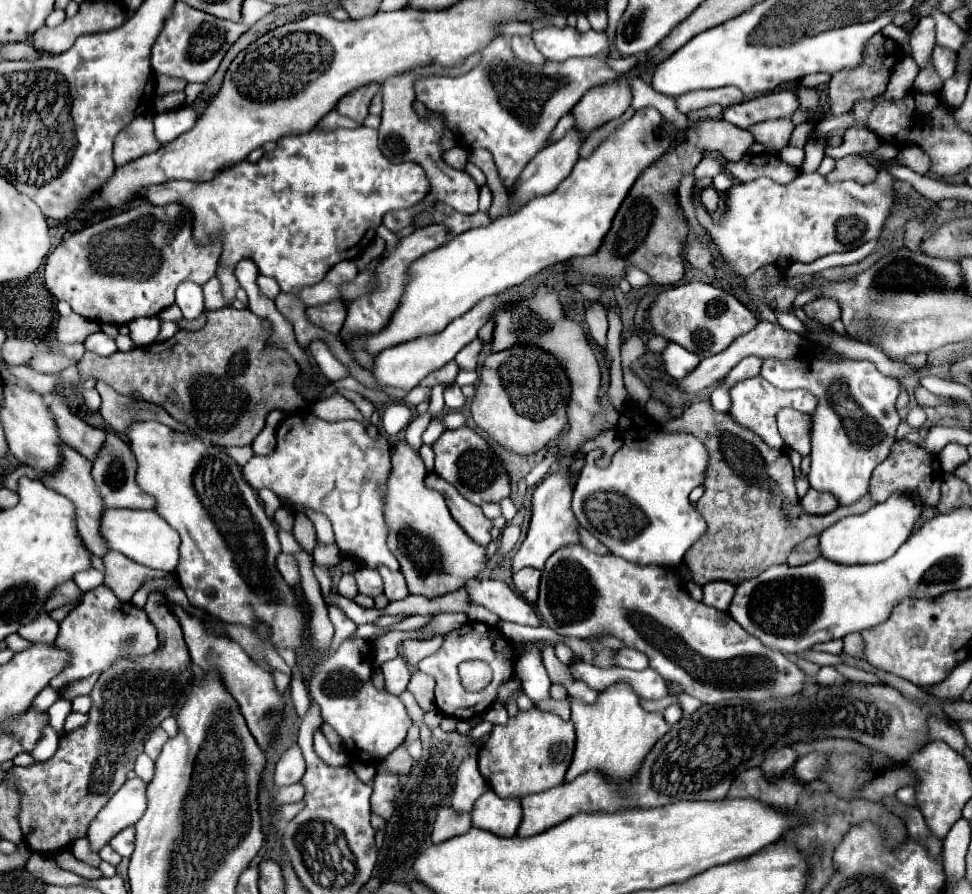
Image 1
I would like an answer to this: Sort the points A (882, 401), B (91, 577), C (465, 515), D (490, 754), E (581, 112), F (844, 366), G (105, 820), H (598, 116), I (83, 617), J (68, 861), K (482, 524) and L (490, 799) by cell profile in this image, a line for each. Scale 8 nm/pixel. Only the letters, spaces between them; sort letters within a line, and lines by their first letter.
A F
B
C K
D
E H
G
I
J
L

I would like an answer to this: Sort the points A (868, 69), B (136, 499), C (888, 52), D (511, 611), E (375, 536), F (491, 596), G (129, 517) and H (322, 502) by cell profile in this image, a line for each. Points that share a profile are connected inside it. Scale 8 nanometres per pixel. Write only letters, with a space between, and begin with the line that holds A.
A C
B
D F
E H
G

